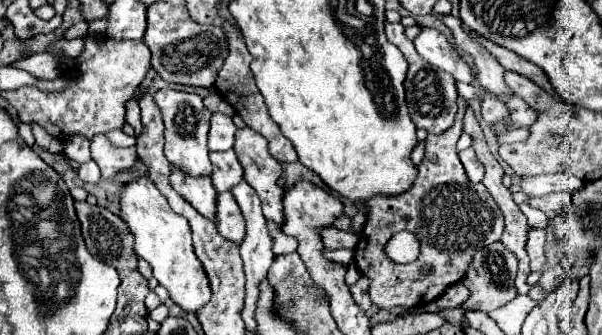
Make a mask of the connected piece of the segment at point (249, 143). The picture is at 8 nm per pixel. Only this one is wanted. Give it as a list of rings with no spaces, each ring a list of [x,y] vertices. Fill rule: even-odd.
[[[244,127],[244,129],[236,131],[234,151],[238,155],[238,161],[244,167],[244,181],[254,187],[254,191],[258,193],[258,197],[262,201],[262,213],[264,213],[264,217],[270,219],[270,221],[274,221],[278,227],[282,227],[284,225],[284,213],[282,213],[284,191],[276,185],[278,177],[282,175],[282,165],[278,161],[274,161],[272,155],[268,153],[268,141],[260,133],[252,131],[250,127]]]

